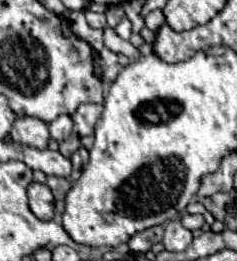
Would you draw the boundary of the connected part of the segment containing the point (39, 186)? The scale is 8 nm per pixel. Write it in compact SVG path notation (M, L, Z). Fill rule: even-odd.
M31 183L27 187L27 195L29 195L29 207L35 213L35 217L47 221L53 219L55 214L55 201L51 195L51 189L43 183Z

